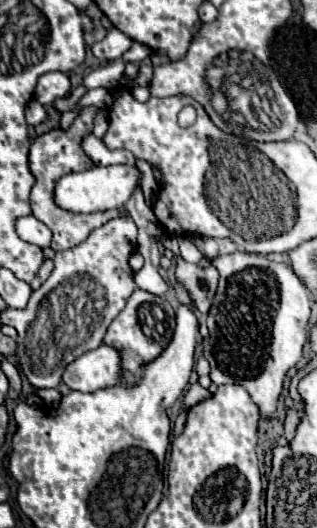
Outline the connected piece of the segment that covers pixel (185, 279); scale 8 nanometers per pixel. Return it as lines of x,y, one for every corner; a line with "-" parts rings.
178,256
176,278
178,278
178,282
182,282
186,286
186,290
194,298
196,310
202,312
202,314
208,314
208,310
210,310
210,306
214,302
216,286
218,286
218,270
214,266
198,268
194,264
184,262

